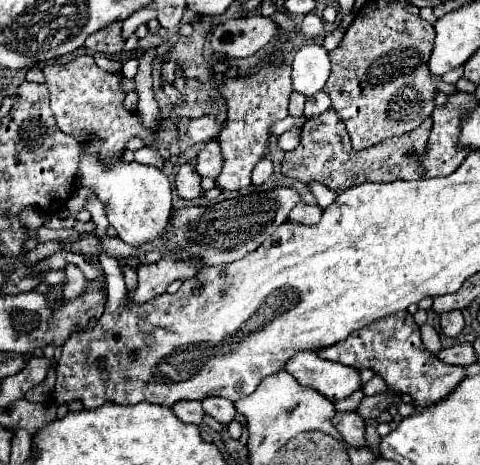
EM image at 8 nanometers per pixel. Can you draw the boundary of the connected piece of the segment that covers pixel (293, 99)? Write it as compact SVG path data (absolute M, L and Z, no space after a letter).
M292 93L290 95L290 117L302 117L304 115L304 103L306 103L304 95Z

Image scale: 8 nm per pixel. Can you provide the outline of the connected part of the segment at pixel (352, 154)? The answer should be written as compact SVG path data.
M334 109L324 111L318 117L306 119L300 133L300 143L296 149L288 151L282 161L282 175L298 179L302 183L322 183L328 189L340 193L348 187L372 181L372 183L390 183L390 181L414 181L424 177L424 155L428 147L428 137L432 129L432 119L422 121L422 125L406 135L384 139L378 145L372 145L364 151L354 151L350 147L350 137L340 115Z

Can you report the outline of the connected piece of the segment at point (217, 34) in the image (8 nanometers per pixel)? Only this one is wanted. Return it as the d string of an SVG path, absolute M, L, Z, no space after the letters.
M238 17L214 29L212 51L226 57L250 57L268 45L278 33L280 27L270 17Z

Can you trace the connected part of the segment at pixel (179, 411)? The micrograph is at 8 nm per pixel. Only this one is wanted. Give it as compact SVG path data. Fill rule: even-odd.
M178 401L172 407L172 411L180 421L186 421L186 423L200 425L204 419L204 409L202 409L200 401Z

